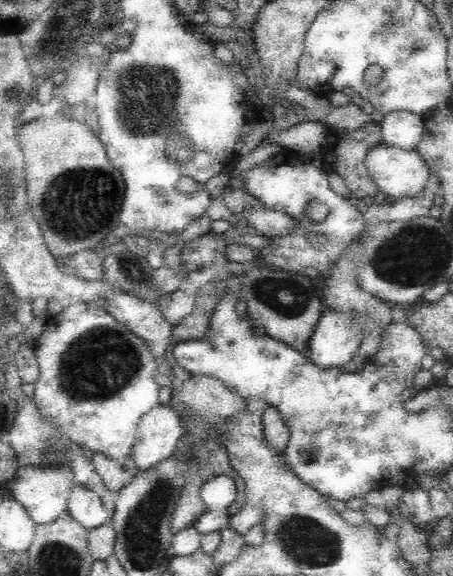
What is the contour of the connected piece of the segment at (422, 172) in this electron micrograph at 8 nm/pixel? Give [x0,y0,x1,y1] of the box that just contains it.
[364,143,429,197]

